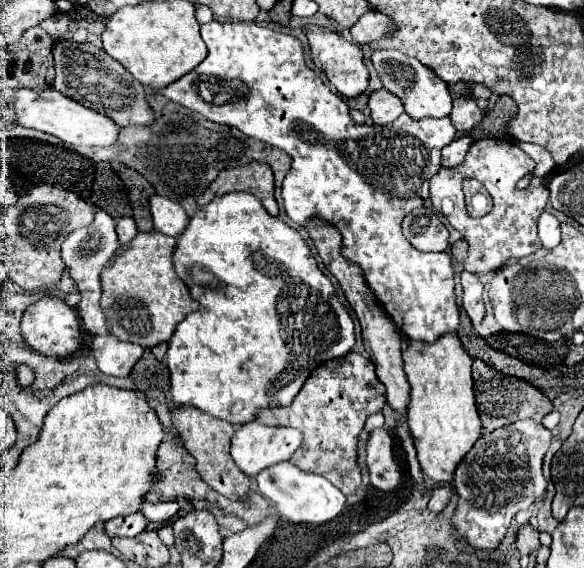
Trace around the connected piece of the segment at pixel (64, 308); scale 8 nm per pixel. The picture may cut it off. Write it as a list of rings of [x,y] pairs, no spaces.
[[[42,297],[24,311],[22,337],[36,353],[48,357],[68,357],[80,347],[80,323],[76,311],[60,297]]]

